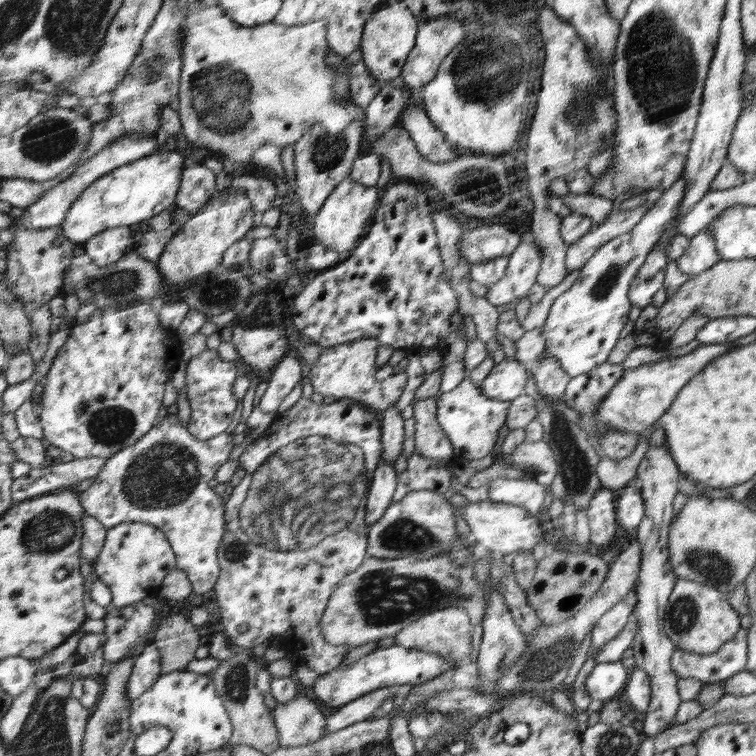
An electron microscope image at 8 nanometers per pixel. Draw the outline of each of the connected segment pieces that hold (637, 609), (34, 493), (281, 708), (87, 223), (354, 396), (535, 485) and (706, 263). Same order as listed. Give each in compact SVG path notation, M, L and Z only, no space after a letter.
M664 441L664 443L656 445L656 447L650 447L647 450L644 458L638 465L636 474L636 482L640 486L645 516L637 527L636 533L636 540L641 547L641 571L636 584L637 603L633 610L634 613L636 613L636 617L638 617L639 630L631 648L633 650L632 658L634 658L633 668L646 670L646 674L649 675L650 682L652 683L652 701L650 702L649 710L646 712L643 723L643 736L648 737L662 733L664 729L674 726L672 721L674 721L674 717L677 716L678 709L682 704L678 694L678 688L676 687L676 682L679 678L671 668L672 656L677 648L674 647L674 644L669 640L669 636L665 634L664 630L665 608L668 604L672 589L678 580L672 573L672 566L670 565L668 534L669 525L673 522L674 518L673 501L678 492L677 485L680 473L678 465L676 465L676 462L672 459L672 455L670 455L670 451L668 451L668 443Z
M74 458L70 462L60 462L58 464L50 462L49 466L32 468L28 474L16 478L14 481L14 503L15 505L19 505L25 501L33 500L38 496L44 496L66 489L75 489L82 480L86 480L86 478L96 478L96 475L102 471L106 459L108 458Z
M297 694L291 700L278 703L272 711L278 729L280 747L296 747L315 743L326 735L326 717L312 699Z
M176 150L140 158L106 173L74 201L66 213L65 220L60 224L62 234L77 245L96 237L104 230L118 226L129 227L130 224L136 224L170 209L176 204L178 187L184 172L184 156Z
M365 338L324 349L318 360L306 368L306 379L312 384L313 392L324 397L332 396L337 400L350 399L377 413L395 404L406 386L408 376L404 372L392 374L384 380L376 380L374 375L379 370L375 361L376 351L380 345L376 338Z
M496 478L489 482L488 500L492 503L514 504L526 508L531 514L542 514L545 498L545 487L532 479L514 480L514 478Z
M702 229L690 238L690 246L675 260L675 264L680 272L697 275L713 268L718 260L721 259L718 258L717 243L707 229Z

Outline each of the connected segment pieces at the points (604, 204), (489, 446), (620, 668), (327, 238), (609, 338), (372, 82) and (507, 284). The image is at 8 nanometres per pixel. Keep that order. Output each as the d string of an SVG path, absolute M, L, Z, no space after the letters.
M569 191L568 194L560 196L560 198L570 208L570 212L586 215L592 219L594 224L603 223L616 205L613 199L594 196L588 192L575 194Z
M468 378L456 389L442 393L437 398L436 419L454 449L454 454L449 459L453 470L459 468L463 462L484 458L492 452L498 440L498 430L506 422L508 408L510 408L510 401L486 398L481 388Z
M621 660L598 663L586 678L585 690L592 700L617 699L623 694L630 671Z
M346 180L341 181L337 185L337 188L330 193L328 200L319 210L316 217L311 219L312 221L312 232L314 242L324 244L329 249L336 250L343 255L348 254L352 251L352 248L356 249L356 242L362 234L362 230L366 228L368 220L372 218L374 210L376 210L376 202L378 202L378 188L362 188L360 192L352 188L352 194L350 194L350 200L346 198Z
M678 178L673 186L666 189L652 208L636 223L631 231L620 234L612 241L602 245L589 261L580 269L580 276L552 304L547 321L542 326L546 337L544 352L537 359L554 357L570 378L589 373L607 361L613 346L621 338L622 330L629 322L632 308L629 300L630 282L646 260L648 253L661 240L660 230L666 222L673 221L678 207L686 196L686 180Z
M361 61L350 67L347 74L351 99L360 107L368 107L370 101L379 94L387 82L376 81L369 73L366 65Z
M527 238L522 240L509 256L505 276L489 288L485 300L496 307L527 297L530 288L536 284L540 261L540 248Z

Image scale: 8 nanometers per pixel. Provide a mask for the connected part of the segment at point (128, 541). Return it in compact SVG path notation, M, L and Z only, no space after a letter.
M122 523L107 530L101 554L94 562L94 572L99 580L110 587L111 602L115 608L124 608L146 596L155 595L163 579L175 570L175 553L165 535L145 523Z

